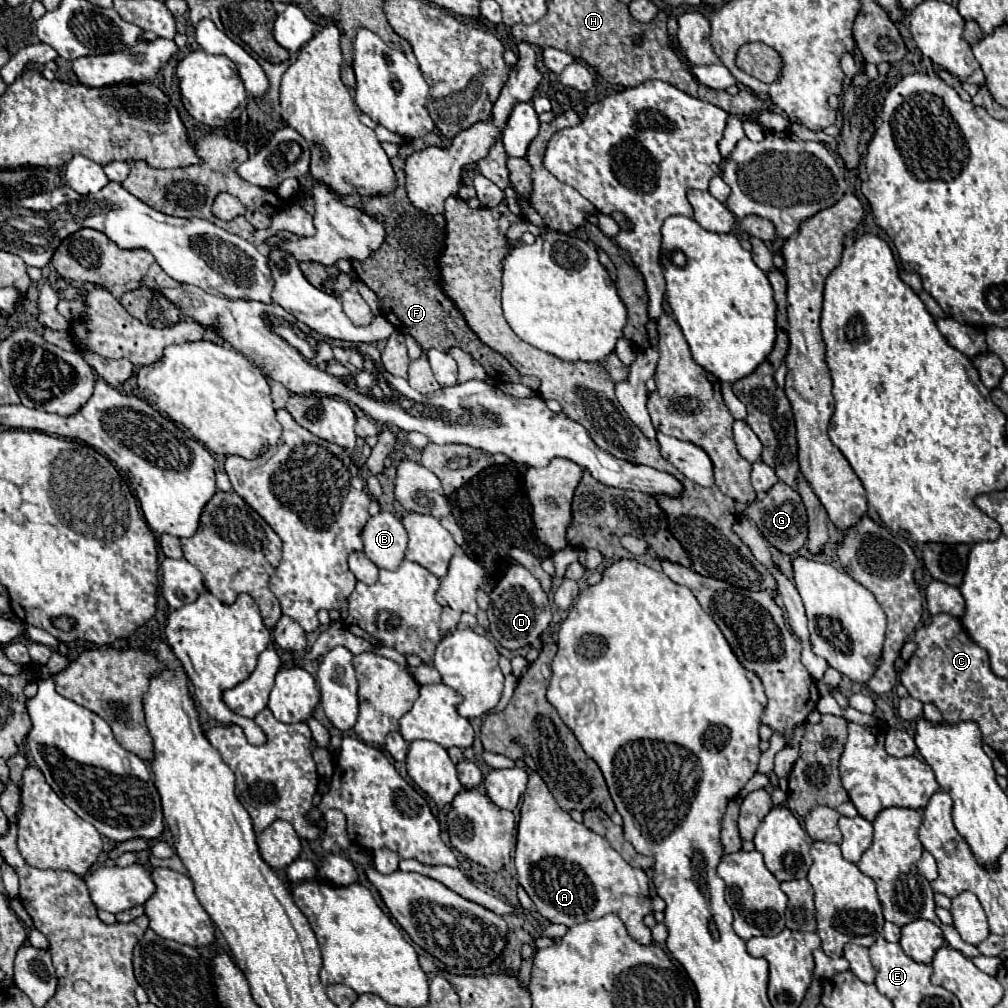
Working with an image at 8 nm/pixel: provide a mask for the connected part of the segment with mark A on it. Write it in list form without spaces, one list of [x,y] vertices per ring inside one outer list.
[[[516,761],[516,765],[526,769],[528,787],[524,791],[524,801],[520,809],[518,843],[516,843],[514,861],[516,861],[518,883],[526,889],[538,913],[546,917],[550,923],[562,923],[566,927],[572,927],[576,923],[584,923],[590,919],[600,919],[608,913],[614,913],[622,919],[630,937],[636,943],[652,945],[654,943],[652,933],[642,921],[652,911],[649,878],[646,877],[646,873],[642,869],[630,867],[622,859],[622,855],[614,847],[610,847],[610,843],[604,837],[590,831],[584,823],[576,823],[566,811],[562,811],[536,769],[530,769],[524,761]]]

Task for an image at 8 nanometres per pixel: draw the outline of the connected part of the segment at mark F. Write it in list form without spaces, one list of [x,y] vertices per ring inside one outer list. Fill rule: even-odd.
[[[408,143],[402,145],[398,155],[392,157],[392,165],[396,169],[396,191],[388,195],[378,195],[378,197],[358,197],[346,195],[344,203],[350,207],[364,209],[368,215],[372,215],[376,221],[380,221],[386,227],[386,241],[378,251],[374,251],[364,263],[354,261],[352,267],[356,275],[378,295],[380,305],[384,315],[392,313],[396,319],[388,319],[400,333],[412,335],[422,349],[436,347],[440,351],[446,351],[448,347],[456,345],[470,353],[478,363],[486,369],[486,373],[496,381],[496,383],[522,383],[524,377],[494,349],[484,345],[466,325],[462,313],[454,307],[450,299],[444,297],[440,285],[438,285],[438,267],[436,267],[436,257],[444,249],[444,217],[442,215],[426,215],[416,211],[404,189],[404,163],[406,157],[414,151],[420,149],[422,145]]]

